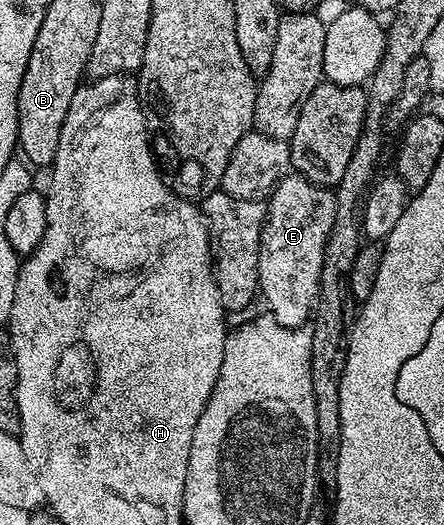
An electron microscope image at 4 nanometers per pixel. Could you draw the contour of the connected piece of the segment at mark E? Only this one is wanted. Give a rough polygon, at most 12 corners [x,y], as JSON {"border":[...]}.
{"border":[[287,174],[266,202],[259,293],[302,329],[318,298],[334,192]]}

